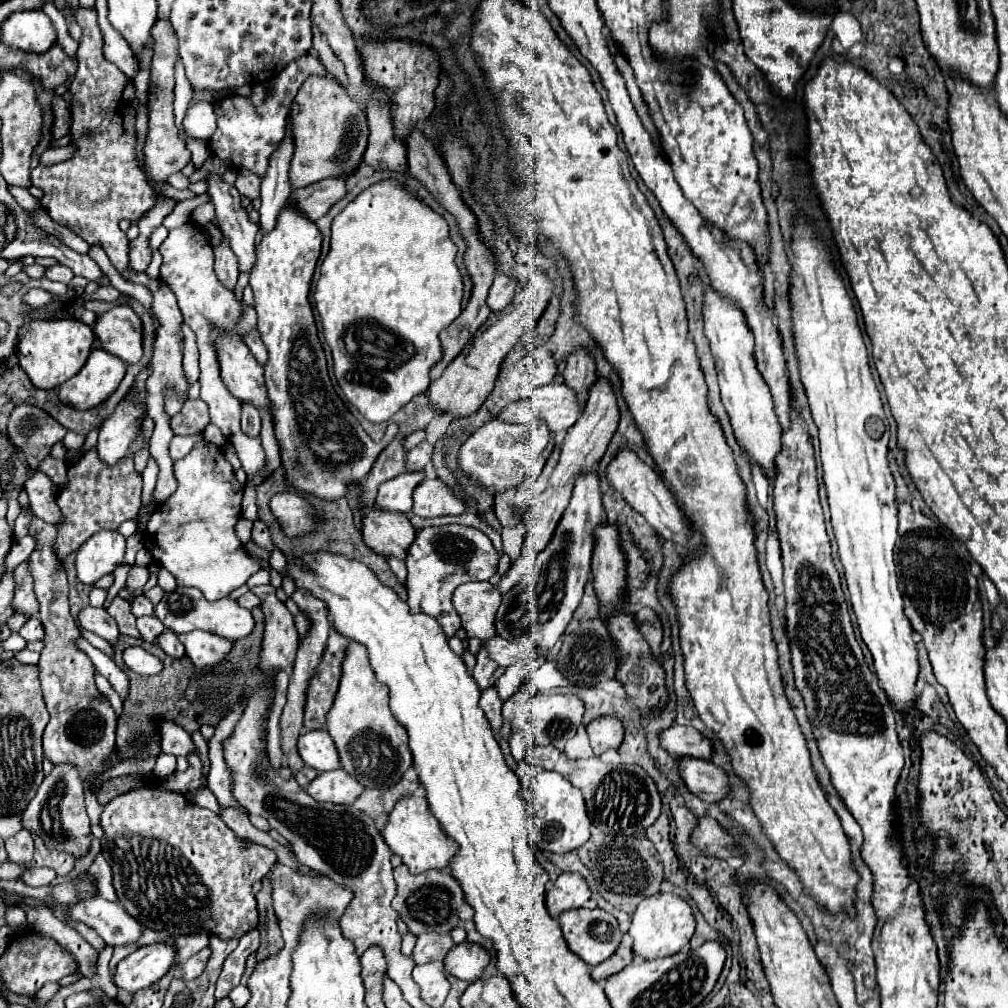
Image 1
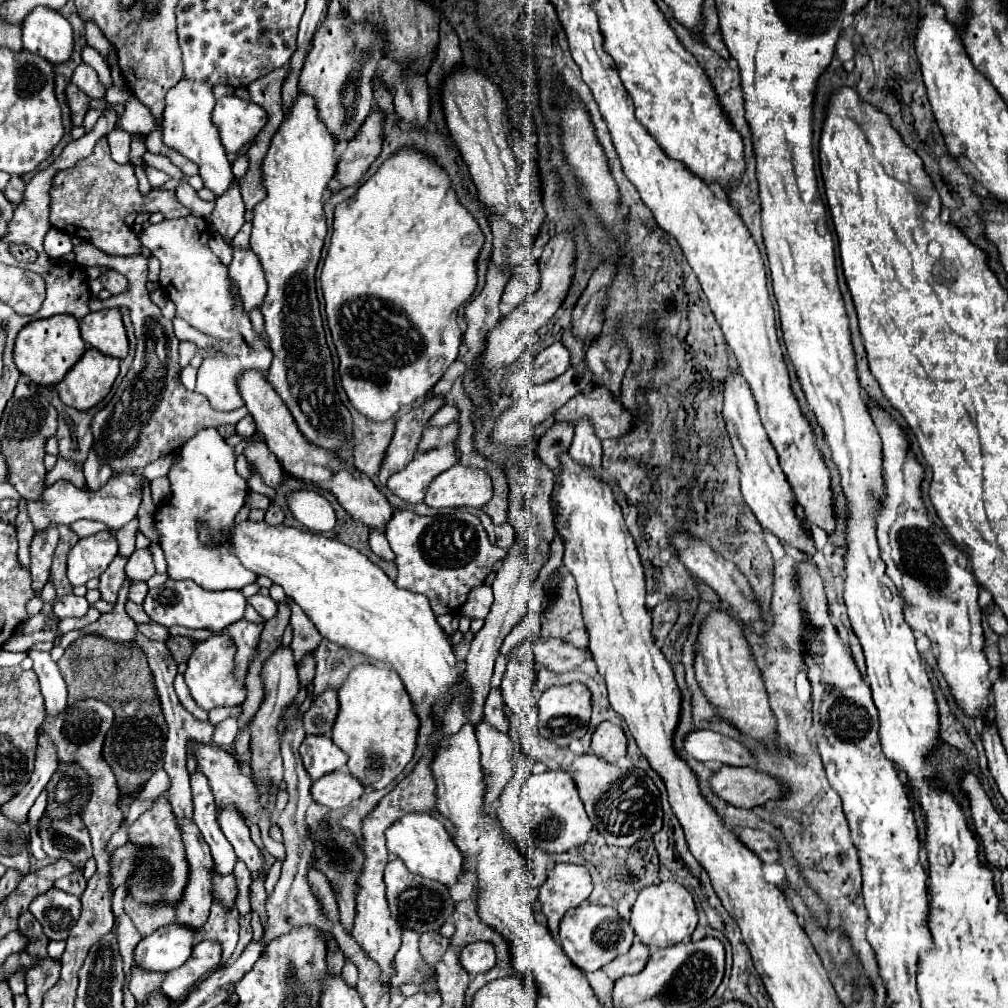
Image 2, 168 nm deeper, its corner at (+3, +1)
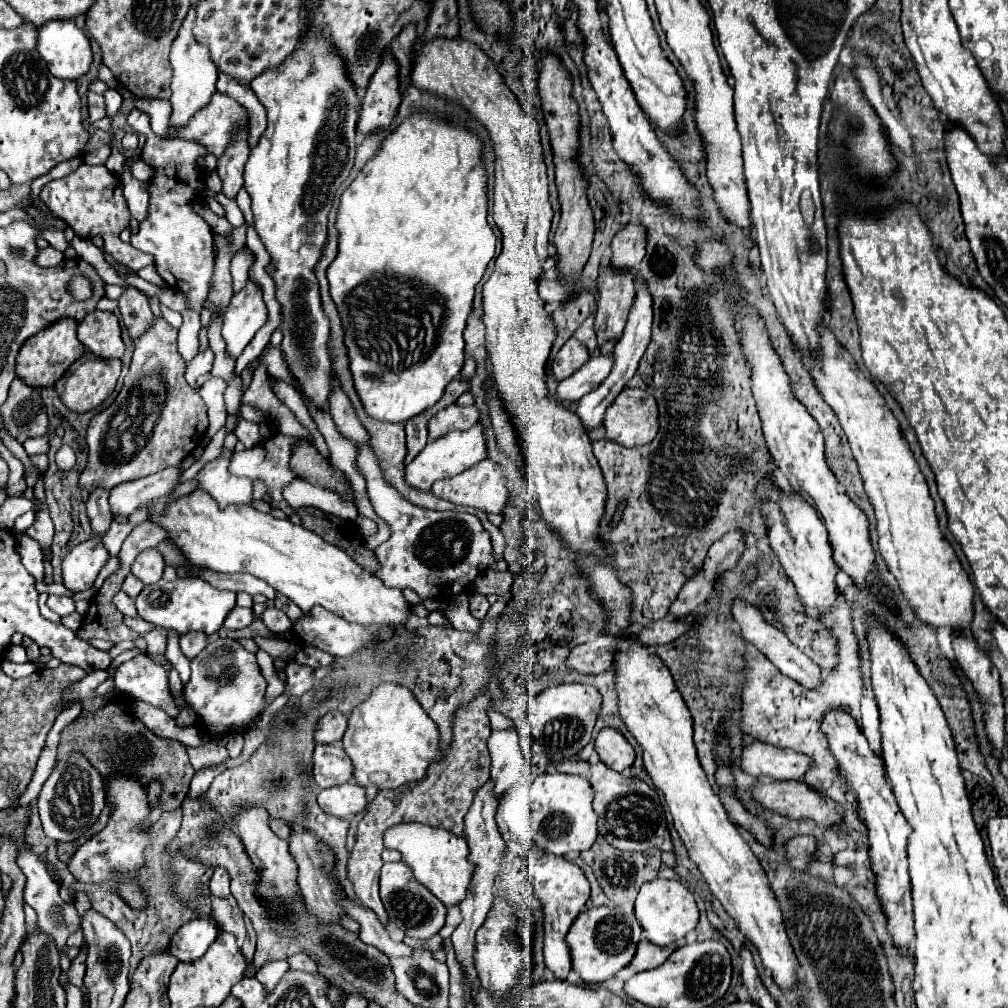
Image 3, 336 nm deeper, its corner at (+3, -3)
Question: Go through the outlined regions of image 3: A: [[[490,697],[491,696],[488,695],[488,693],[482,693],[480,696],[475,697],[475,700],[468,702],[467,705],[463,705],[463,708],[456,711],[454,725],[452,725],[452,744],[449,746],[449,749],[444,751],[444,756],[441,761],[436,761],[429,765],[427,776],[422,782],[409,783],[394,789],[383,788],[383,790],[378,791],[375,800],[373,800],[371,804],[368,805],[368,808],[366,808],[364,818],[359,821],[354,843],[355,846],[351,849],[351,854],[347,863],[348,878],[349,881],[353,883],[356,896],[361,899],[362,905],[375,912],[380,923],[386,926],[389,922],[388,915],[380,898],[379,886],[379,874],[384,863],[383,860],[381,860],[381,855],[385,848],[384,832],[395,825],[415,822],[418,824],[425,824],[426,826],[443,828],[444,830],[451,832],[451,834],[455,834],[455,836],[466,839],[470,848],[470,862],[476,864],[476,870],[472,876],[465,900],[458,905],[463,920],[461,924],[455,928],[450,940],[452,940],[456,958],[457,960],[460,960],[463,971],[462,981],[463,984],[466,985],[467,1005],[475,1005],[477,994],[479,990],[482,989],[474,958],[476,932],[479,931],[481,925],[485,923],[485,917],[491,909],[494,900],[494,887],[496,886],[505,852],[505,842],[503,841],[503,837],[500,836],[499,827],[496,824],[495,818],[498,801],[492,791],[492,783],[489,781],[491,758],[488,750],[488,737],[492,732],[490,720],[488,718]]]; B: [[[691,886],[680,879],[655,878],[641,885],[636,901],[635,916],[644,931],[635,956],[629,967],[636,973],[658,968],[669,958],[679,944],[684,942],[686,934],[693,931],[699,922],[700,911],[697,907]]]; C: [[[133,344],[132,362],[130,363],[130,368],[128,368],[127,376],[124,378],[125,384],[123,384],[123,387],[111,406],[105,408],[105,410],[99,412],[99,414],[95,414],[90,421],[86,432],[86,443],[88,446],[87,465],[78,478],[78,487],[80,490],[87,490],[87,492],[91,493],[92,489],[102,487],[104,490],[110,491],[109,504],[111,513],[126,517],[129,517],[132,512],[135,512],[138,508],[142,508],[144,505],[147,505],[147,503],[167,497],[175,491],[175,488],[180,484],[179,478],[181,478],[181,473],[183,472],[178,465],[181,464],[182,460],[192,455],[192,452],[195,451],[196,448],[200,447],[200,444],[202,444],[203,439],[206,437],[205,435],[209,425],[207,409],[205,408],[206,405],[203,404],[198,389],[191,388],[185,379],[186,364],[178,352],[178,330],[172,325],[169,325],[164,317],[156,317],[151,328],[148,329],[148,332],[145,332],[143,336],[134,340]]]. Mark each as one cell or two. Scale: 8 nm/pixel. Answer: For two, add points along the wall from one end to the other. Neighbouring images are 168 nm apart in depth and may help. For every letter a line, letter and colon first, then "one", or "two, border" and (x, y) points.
A: two, border (488, 781), (474, 794), (474, 798), (467, 809), (464, 816), (465, 830), (463, 837)
B: two, border (644, 936), (652, 943), (660, 946), (666, 946), (672, 942), (678, 944)
C: two, border (177, 465), (164, 467), (155, 473), (119, 483), (109, 490)

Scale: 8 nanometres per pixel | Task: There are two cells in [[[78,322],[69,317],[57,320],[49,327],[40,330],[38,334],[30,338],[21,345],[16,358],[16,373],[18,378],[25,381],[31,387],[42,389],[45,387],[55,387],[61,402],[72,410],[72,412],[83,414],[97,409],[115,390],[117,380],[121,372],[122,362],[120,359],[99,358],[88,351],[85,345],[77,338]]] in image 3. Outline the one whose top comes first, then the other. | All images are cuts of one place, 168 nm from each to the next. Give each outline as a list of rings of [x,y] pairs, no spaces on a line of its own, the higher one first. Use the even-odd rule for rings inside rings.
[[[69,317],[57,320],[49,327],[40,330],[38,334],[21,345],[16,358],[16,373],[18,378],[31,387],[42,389],[54,387],[61,376],[78,360],[87,350],[85,345],[77,338],[78,322]]]
[[[86,350],[54,385],[59,399],[67,409],[78,414],[97,409],[114,392],[121,366],[120,359],[99,358]]]

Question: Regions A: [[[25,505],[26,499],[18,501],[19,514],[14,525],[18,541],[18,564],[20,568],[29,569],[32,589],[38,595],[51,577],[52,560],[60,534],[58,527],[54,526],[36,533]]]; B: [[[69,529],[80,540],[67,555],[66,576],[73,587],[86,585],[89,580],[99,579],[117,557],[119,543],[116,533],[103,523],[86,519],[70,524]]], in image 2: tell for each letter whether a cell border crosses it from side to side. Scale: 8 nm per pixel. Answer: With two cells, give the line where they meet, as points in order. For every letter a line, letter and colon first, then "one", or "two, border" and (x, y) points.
A: two, border (35, 532), (29, 547), (28, 568)
B: two, border (107, 529), (102, 529), (80, 539)

